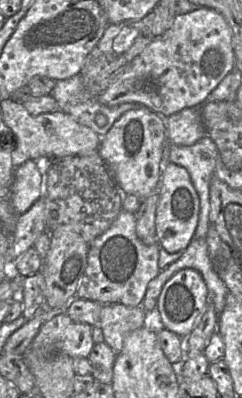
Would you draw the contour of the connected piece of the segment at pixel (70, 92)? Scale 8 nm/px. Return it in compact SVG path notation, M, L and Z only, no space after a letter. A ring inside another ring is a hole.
M80 73L66 80L56 81L50 96L57 101L61 112L91 128L101 138L125 112L145 107L136 103L123 103L115 107L101 104L97 96L86 91ZM98 114L104 115L107 119L103 127L96 123L95 118Z

